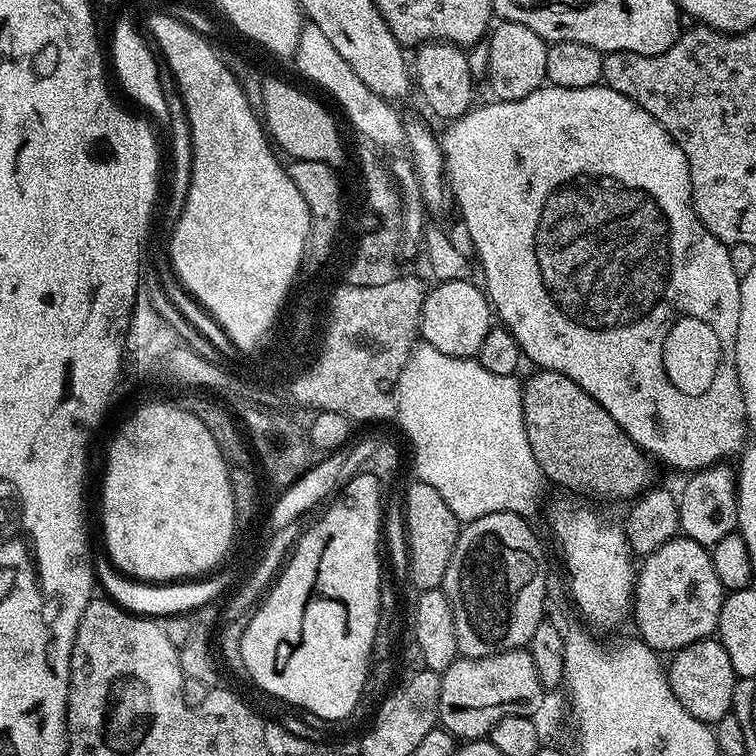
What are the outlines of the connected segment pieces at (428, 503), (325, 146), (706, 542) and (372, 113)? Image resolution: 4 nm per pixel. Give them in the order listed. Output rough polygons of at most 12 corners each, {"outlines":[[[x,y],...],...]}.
{"outlines":[[[419,478],[404,492],[408,572],[443,585],[462,522]],[[261,79],[271,143],[292,160],[340,166],[335,118],[302,89]],[[701,468],[678,492],[680,532],[711,550],[737,531],[736,472]],[[311,22],[297,70],[340,103],[370,143],[405,143],[405,121]]]}

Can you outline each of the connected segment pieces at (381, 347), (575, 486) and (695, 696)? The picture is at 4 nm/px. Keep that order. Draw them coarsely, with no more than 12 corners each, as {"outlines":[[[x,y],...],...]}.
{"outlines":[[[397,274],[338,292],[304,408],[396,416],[426,284]],[[533,371],[522,418],[545,481],[600,500],[654,461],[566,374]],[[719,639],[671,653],[682,706],[714,726],[732,712],[737,676]]]}

